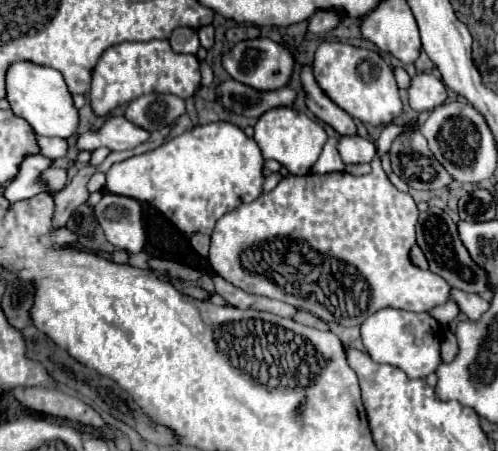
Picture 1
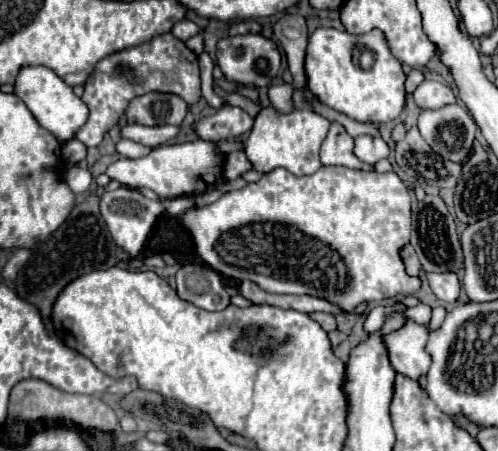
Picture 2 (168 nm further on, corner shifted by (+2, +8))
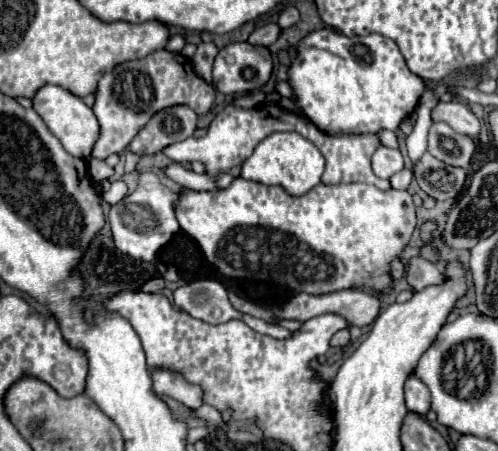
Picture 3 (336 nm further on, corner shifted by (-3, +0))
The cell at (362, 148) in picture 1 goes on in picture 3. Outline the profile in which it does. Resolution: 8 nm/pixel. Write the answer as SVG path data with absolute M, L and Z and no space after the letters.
M380 146L380 148L372 154L372 170L374 170L374 174L380 176L380 178L390 178L392 174L400 172L402 168L404 168L404 160L402 160L400 150Z

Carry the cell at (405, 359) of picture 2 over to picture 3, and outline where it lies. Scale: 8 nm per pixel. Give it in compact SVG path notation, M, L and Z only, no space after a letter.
M414 372L406 380L406 406L418 414L426 414L430 410L430 390Z

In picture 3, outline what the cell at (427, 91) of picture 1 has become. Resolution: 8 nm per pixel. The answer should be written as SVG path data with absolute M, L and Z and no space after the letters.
M438 102L432 110L432 120L442 120L450 124L456 132L470 134L474 140L480 132L480 120L470 112L470 108L464 102Z

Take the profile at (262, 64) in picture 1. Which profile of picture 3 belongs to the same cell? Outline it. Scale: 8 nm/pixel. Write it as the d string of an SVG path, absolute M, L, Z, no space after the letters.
M234 42L224 46L214 62L214 84L222 94L260 90L272 76L272 54L264 46Z

